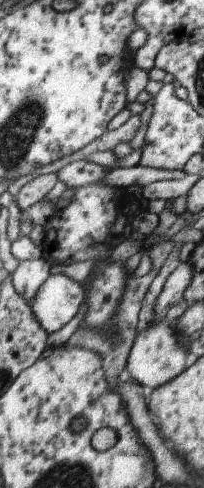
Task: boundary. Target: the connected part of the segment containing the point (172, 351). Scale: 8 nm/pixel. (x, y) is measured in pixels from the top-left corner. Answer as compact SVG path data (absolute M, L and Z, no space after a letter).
M167 321L148 323L148 325L137 333L129 356L127 357L127 373L129 378L139 383L145 390L151 392L153 389L171 382L186 369L186 357L188 349L182 344L181 337L174 327Z

